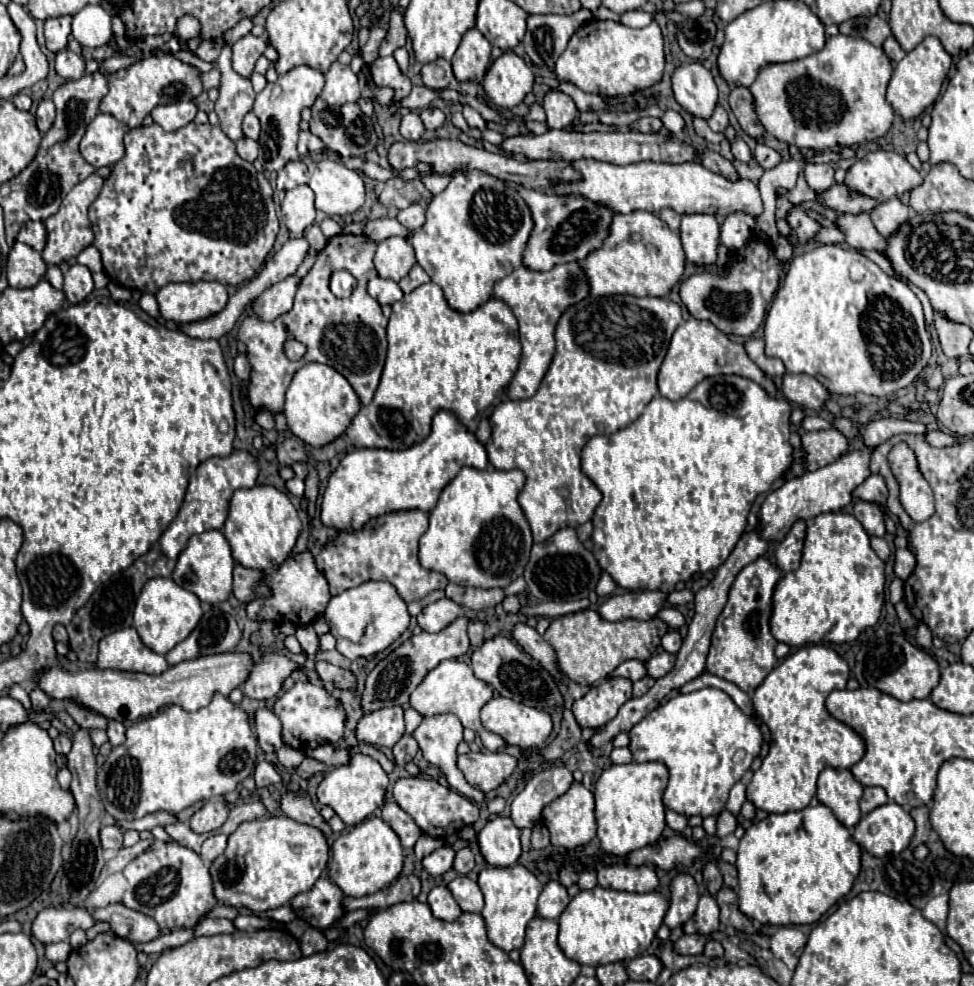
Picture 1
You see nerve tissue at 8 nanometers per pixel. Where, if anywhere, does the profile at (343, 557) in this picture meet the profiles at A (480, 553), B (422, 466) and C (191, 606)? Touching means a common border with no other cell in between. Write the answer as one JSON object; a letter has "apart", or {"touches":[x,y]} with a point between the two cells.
{"A":{"touches":[417,554]},"B":{"touches":[381,515]},"C":"apart"}

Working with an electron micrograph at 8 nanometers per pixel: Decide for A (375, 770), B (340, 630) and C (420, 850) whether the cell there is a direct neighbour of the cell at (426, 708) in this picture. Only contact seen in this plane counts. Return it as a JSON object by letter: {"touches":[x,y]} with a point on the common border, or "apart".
{"A":"apart","B":"apart","C":"apart"}

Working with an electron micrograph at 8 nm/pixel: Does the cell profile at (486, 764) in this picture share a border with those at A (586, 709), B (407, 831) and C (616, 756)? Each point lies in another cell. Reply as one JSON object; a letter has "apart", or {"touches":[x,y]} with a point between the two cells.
{"A":"apart","B":"apart","C":"apart"}

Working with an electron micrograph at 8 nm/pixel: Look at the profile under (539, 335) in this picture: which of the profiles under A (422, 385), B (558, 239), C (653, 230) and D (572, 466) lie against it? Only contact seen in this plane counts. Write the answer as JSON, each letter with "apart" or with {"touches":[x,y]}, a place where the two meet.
{"A":{"touches":[517,338]},"B":{"touches":[550,268]},"C":{"touches":[585,277]},"D":{"touches":[553,353]}}

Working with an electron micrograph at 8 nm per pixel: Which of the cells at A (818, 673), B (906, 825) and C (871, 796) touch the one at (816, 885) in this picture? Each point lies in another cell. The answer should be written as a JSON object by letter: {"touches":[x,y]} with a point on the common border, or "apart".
{"A":{"touches":[791,810]},"B":{"touches":[855,841]},"C":"apart"}

